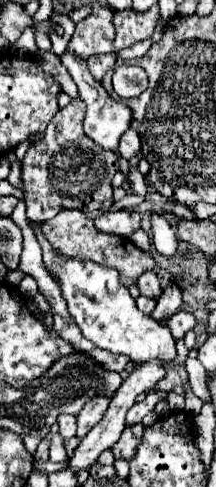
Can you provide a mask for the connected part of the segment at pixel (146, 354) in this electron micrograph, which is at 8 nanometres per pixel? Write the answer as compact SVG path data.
M34 225L34 233L44 251L44 263L52 271L52 275L60 279L60 289L64 299L68 301L68 311L86 339L110 353L122 353L134 363L160 361L170 365L176 359L176 343L170 335L170 329L138 311L136 301L118 281L118 271L114 273L114 269L100 267L92 261L66 259L64 255L54 253L54 247L46 241L38 225Z

